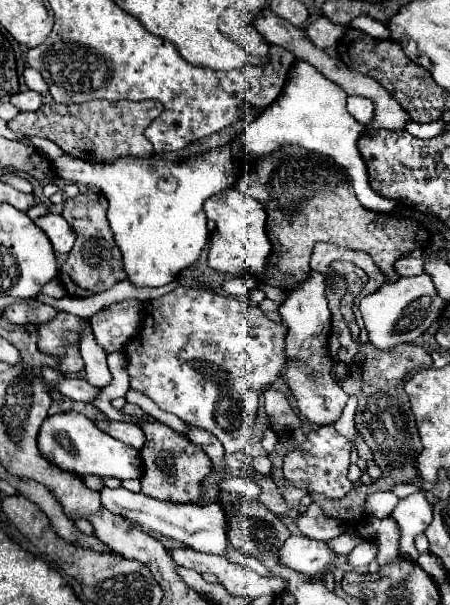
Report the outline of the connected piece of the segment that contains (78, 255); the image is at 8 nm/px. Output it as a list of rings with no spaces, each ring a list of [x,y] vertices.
[[[85,192],[77,194],[75,198],[67,198],[63,206],[63,218],[73,226],[77,240],[71,248],[67,260],[59,270],[59,282],[65,286],[69,296],[85,298],[89,294],[99,294],[109,290],[115,282],[125,280],[125,270],[121,268],[121,252],[113,242],[109,232],[107,214],[107,200],[99,192]]]

